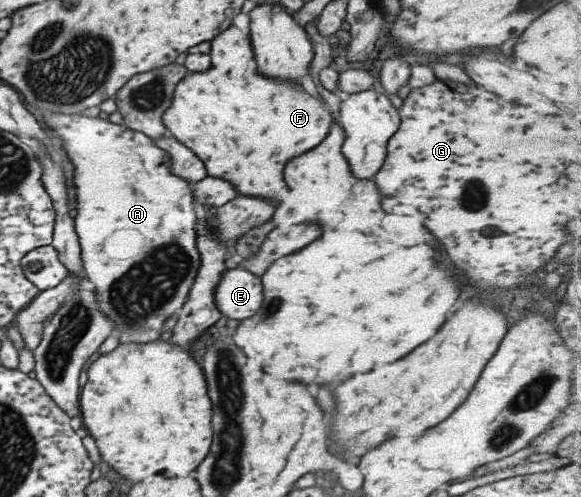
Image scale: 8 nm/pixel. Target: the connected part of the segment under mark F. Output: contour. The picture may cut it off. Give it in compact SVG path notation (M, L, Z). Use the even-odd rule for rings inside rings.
M228 66L228 74L221 74L215 68L193 72L177 83L173 98L163 113L163 124L169 134L205 162L208 175L229 180L239 194L261 196L275 202L281 202L289 192L283 182L285 160L315 148L335 122L323 107L325 101L306 92L303 85L275 78L271 80L269 76L261 76L257 68L253 70L249 66Z

